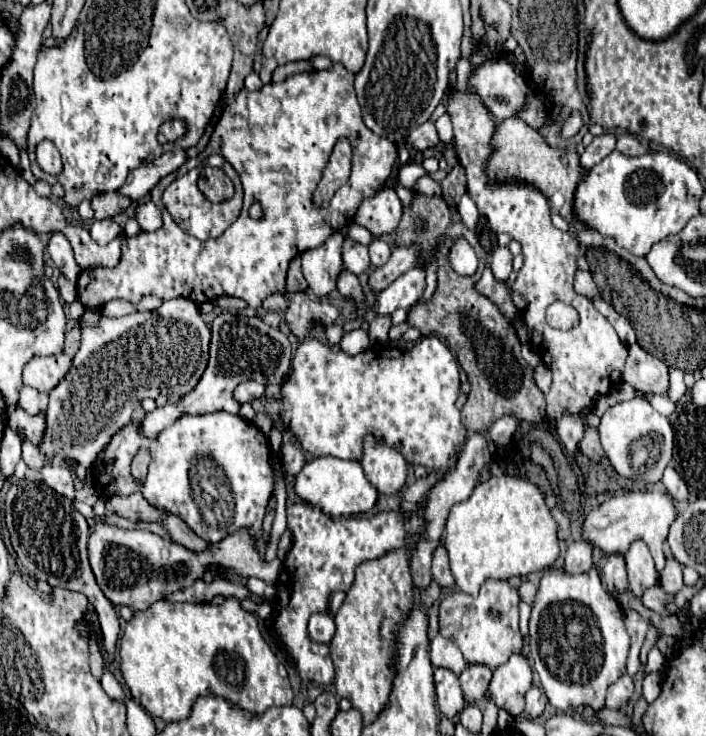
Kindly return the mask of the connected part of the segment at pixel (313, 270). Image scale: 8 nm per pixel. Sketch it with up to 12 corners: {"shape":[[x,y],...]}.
{"shape":[[333,233],[301,255],[303,277],[319,299],[343,269],[343,237]]}

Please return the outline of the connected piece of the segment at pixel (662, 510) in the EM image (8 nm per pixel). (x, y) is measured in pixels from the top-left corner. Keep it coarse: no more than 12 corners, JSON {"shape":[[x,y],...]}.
{"shape":[[629,491],[589,511],[585,539],[605,555],[627,553],[633,539],[661,545],[677,517],[659,491]]}

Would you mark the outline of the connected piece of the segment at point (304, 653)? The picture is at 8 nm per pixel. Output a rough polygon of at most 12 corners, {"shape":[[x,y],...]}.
{"shape":[[287,507],[293,547],[273,629],[301,679],[333,681],[309,615],[353,569],[405,547],[397,511],[333,519]]}

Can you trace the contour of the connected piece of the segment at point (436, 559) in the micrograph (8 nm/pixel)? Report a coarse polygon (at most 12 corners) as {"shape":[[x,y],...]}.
{"shape":[[443,541],[433,551],[433,577],[441,587],[453,587]]}

